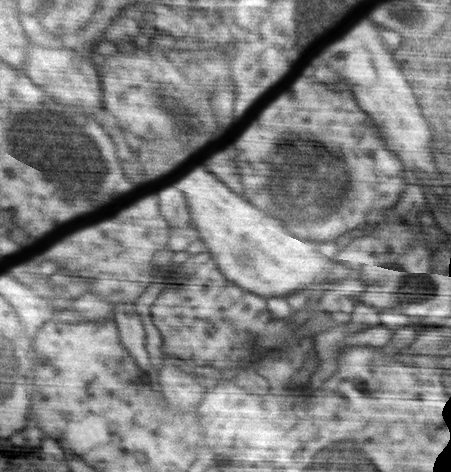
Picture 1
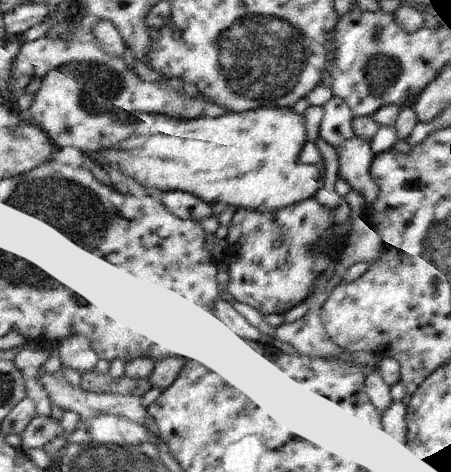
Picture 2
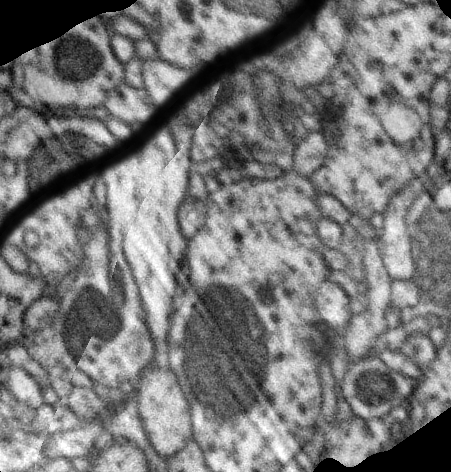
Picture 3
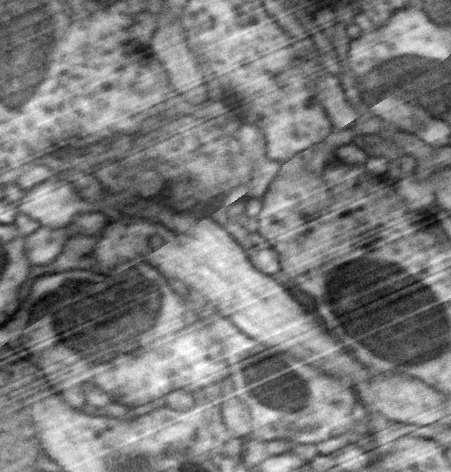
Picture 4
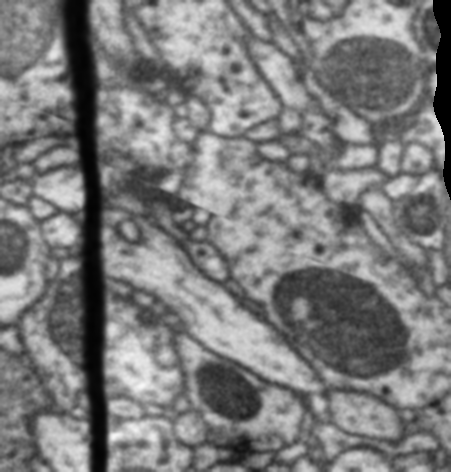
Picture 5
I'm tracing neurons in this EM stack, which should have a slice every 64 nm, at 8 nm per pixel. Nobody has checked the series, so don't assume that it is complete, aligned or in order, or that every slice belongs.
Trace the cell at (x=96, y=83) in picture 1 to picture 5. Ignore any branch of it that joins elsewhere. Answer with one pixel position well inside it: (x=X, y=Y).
(x=352, y=411)

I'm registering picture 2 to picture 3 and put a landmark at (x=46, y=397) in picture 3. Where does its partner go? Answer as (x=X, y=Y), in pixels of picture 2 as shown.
(x=21, y=33)

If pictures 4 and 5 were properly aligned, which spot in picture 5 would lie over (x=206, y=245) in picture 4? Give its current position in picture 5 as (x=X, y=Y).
(x=151, y=251)

